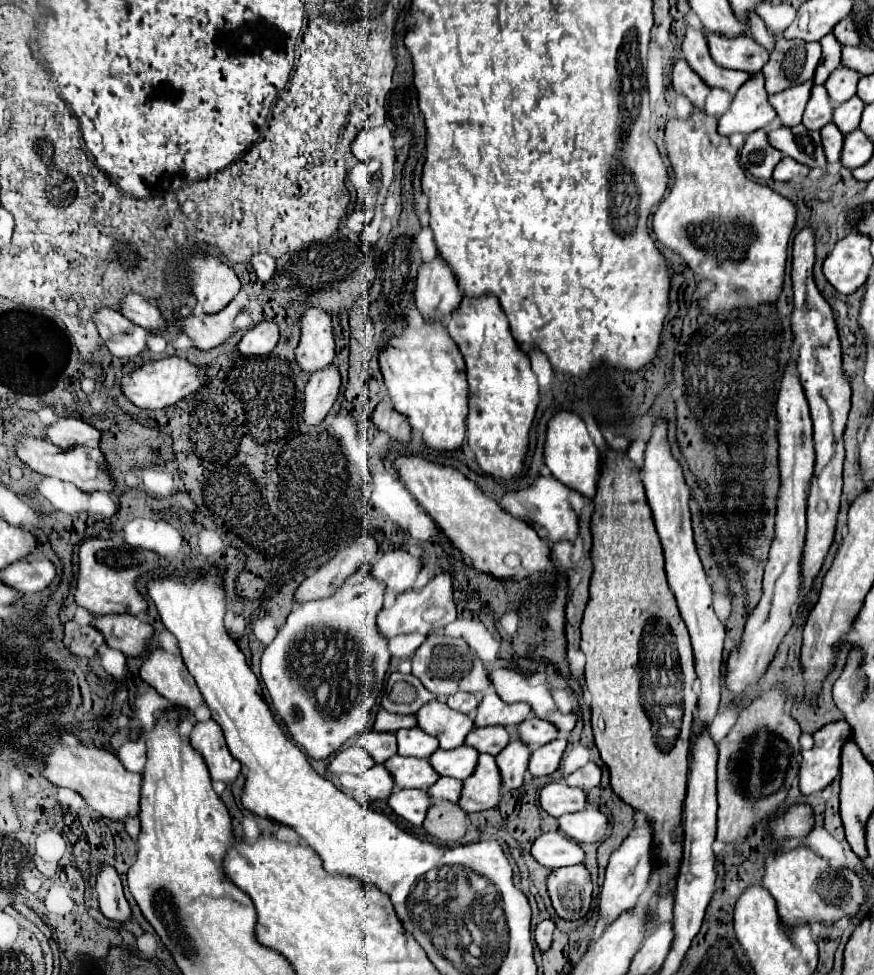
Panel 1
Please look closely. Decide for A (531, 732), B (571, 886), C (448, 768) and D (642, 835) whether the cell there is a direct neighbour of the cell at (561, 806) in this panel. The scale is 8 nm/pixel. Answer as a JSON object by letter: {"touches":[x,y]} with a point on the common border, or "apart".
{"A":"apart","B":"apart","C":"apart","D":"apart"}

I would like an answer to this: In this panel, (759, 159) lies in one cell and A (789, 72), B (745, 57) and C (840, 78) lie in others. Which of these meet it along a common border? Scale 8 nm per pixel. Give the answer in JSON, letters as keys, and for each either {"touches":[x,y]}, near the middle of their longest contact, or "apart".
{"A":"apart","B":"apart","C":"apart"}

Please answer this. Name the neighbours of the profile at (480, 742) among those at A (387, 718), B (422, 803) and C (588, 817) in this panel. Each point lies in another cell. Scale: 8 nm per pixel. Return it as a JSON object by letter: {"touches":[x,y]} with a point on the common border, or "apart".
{"A":"apart","B":"apart","C":"apart"}

